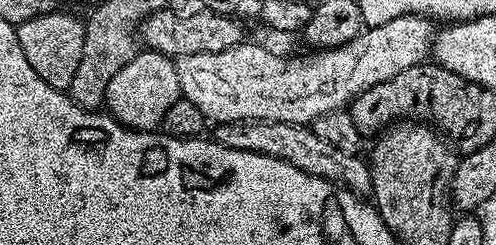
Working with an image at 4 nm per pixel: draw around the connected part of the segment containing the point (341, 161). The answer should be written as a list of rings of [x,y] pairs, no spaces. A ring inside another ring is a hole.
[[[223,121],[215,129],[218,130],[212,133],[213,140],[219,141],[224,147],[272,155],[276,159],[284,159],[284,163],[292,163],[292,167],[300,167],[300,171],[339,182],[351,193],[370,193],[369,164],[363,158],[361,161],[358,153],[345,153],[320,139],[310,127],[275,121]]]

